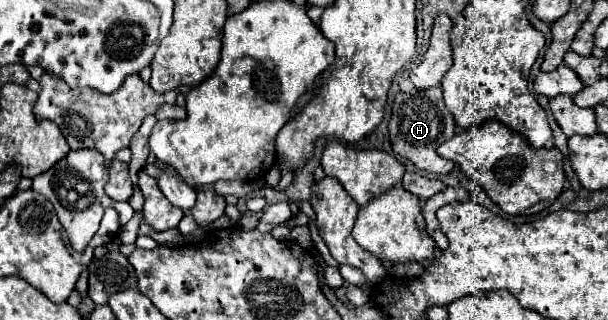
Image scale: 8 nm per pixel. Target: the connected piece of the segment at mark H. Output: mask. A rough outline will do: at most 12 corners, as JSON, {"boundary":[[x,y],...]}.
{"boundary":[[442,89],[398,93],[388,125],[396,155],[450,173],[436,149],[456,135]]}

